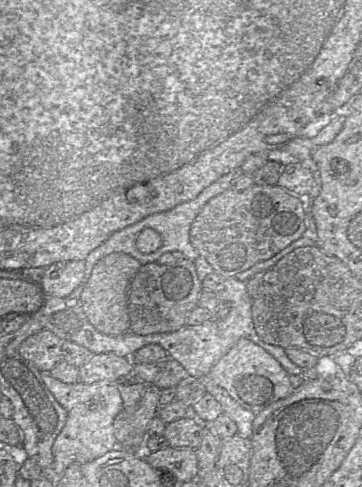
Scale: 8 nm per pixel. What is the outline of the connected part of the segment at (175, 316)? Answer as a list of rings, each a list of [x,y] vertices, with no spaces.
[[[182,259],[172,265],[147,263],[133,278],[130,285],[128,313],[133,334],[164,334],[187,326],[191,312],[199,306],[203,292],[195,262]]]

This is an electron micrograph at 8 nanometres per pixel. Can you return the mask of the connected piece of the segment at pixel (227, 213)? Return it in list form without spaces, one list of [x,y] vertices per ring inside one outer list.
[[[258,185],[236,191],[227,189],[212,198],[197,216],[190,229],[190,239],[193,247],[197,249],[212,267],[214,272],[225,279],[241,274],[255,264],[271,259],[281,253],[286,247],[290,248],[307,235],[307,210],[303,199],[289,194],[289,190],[277,185]]]

